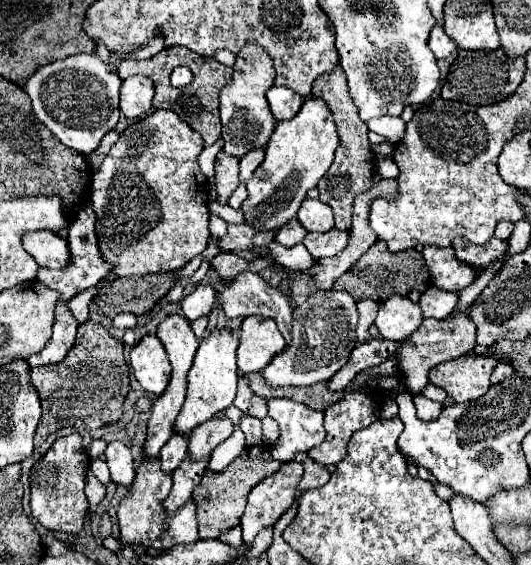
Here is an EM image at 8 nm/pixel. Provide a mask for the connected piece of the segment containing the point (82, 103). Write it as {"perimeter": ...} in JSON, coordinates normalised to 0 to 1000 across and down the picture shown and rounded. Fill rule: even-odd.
{"perimeter":[[[292,62],[273,83],[228,97],[209,90],[209,112],[194,112],[183,94],[149,94],[126,104],[73,119],[43,150],[43,161],[62,179],[70,211],[89,221],[126,260],[171,274],[198,235],[224,214],[224,133],[213,119],[232,104],[284,104],[311,87],[307,62]]]}

